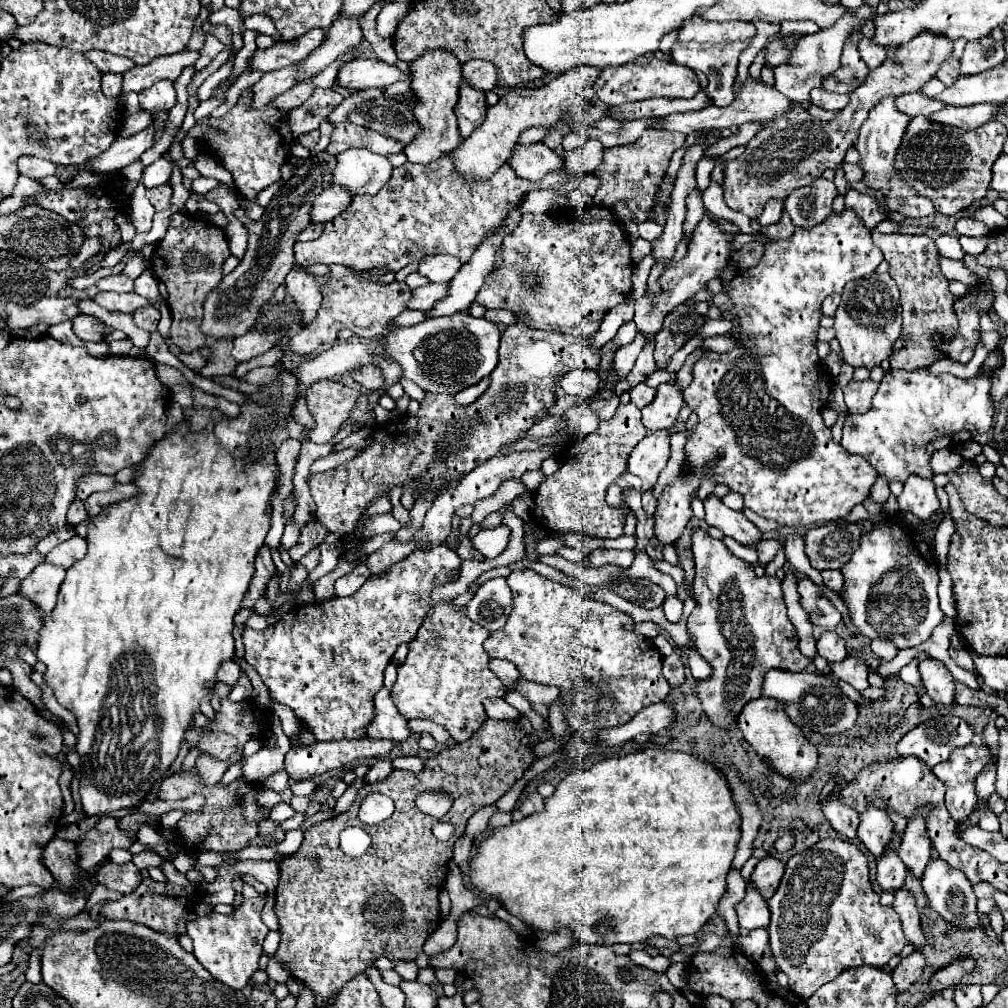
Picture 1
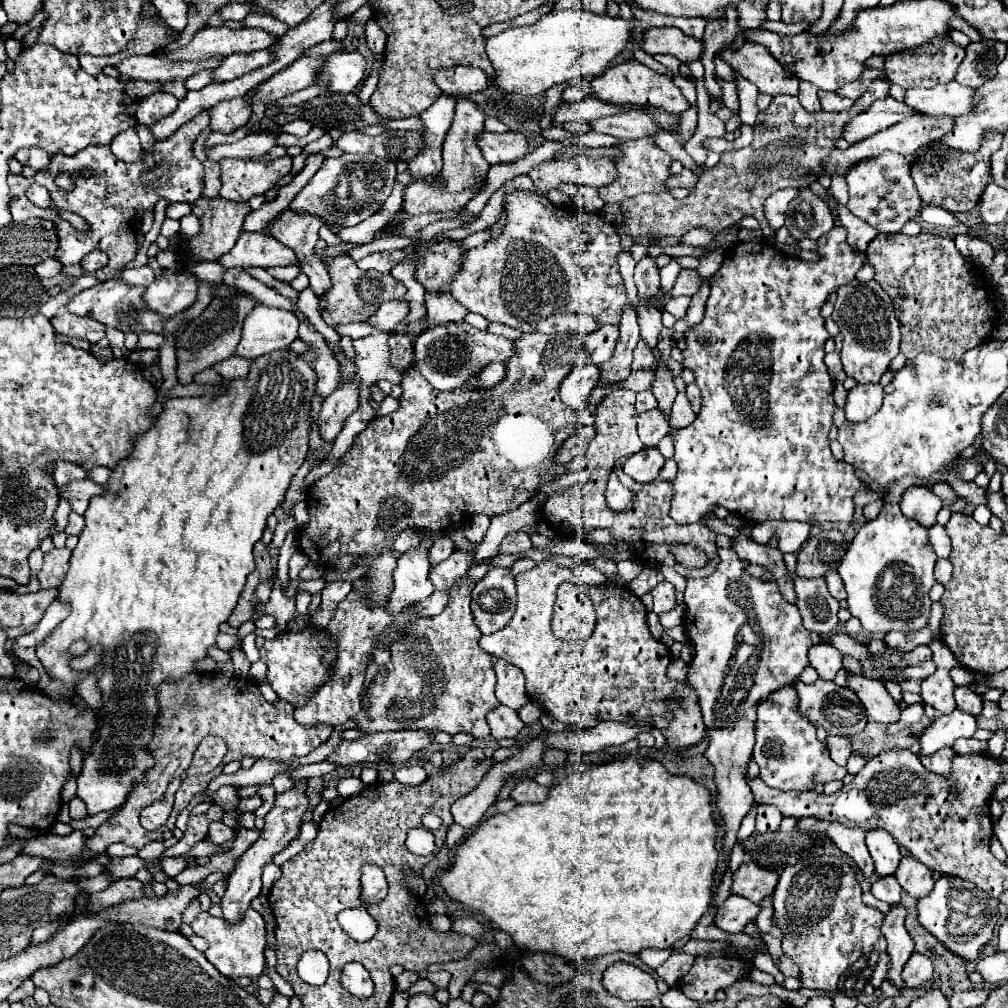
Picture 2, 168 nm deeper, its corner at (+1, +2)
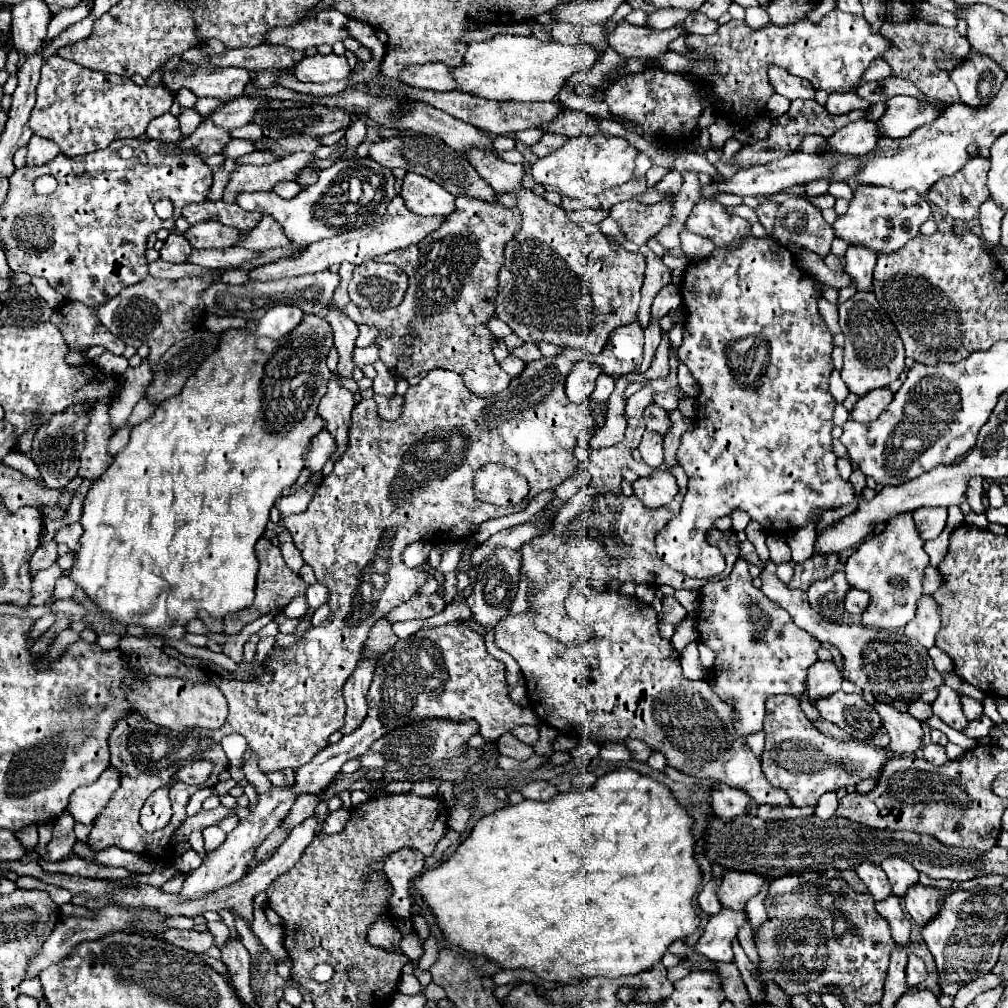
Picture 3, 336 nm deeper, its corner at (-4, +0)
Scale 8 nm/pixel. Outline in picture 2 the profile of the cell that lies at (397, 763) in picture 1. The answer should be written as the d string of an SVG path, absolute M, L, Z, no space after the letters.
M401 764L395 770L395 780L399 780L401 784L409 784L409 786L417 786L427 778L427 772L423 766L419 764Z

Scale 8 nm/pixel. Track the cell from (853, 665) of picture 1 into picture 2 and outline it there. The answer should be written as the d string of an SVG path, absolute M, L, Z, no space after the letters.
M847 672L847 686L859 696L859 700L871 720L877 720L883 724L899 720L897 702L887 694L887 690L881 682L865 678L855 672Z

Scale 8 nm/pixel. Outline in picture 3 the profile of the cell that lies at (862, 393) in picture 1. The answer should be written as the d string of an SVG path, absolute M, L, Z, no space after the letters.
M890 388L872 390L870 394L866 394L864 398L860 398L856 402L852 418L856 422L872 422L872 420L876 420L886 410L886 406L892 402L892 396L894 394L892 394Z

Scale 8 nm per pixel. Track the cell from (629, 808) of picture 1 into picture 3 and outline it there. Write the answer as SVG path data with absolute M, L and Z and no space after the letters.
M618 768L598 778L592 790L572 790L566 794L556 794L548 802L524 800L520 804L506 806L502 810L482 816L474 824L468 838L456 848L456 852L444 864L422 872L422 876L414 880L414 890L428 904L448 944L458 946L470 954L484 956L490 962L494 962L500 970L526 968L544 982L560 982L560 984L570 984L574 980L584 980L594 976L620 978L626 974L638 974L658 964L666 948L674 940L686 938L698 928L698 916L694 912L692 898L702 882L702 872L694 860L694 838L690 828L692 828L692 818L676 802L676 798L664 784L648 776L642 776L630 768Z

